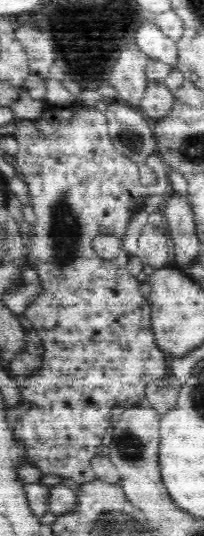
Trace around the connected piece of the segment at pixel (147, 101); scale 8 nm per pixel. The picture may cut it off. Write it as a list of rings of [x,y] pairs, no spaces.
[[[164,81],[150,82],[144,90],[138,107],[146,115],[158,120],[171,113],[174,102],[175,95]]]

